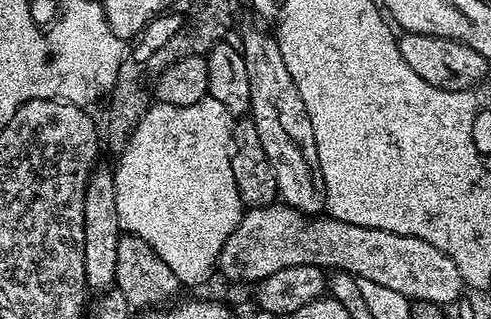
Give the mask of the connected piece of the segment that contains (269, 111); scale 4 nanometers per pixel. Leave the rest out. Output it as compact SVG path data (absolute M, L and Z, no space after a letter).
M247 27L241 33L239 50L250 79L250 118L266 157L274 170L280 202L304 215L317 217L326 210L324 181L320 173L314 130L303 99L291 80L282 50L276 38L257 27Z

